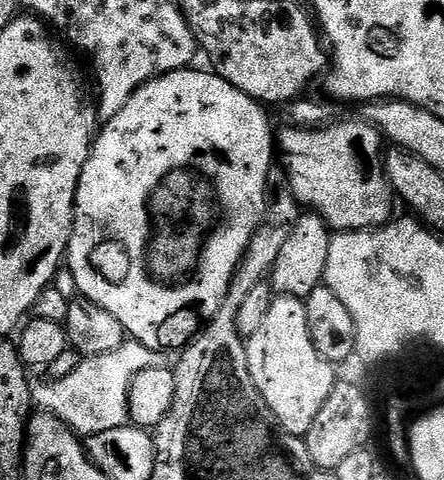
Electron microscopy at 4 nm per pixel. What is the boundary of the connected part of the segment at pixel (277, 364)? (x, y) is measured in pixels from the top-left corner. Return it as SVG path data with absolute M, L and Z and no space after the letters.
M276 295L261 326L246 337L247 365L253 386L265 398L275 421L290 436L306 437L313 418L325 406L325 398L337 382L336 369L328 360L322 360L309 338L307 305L300 297Z

